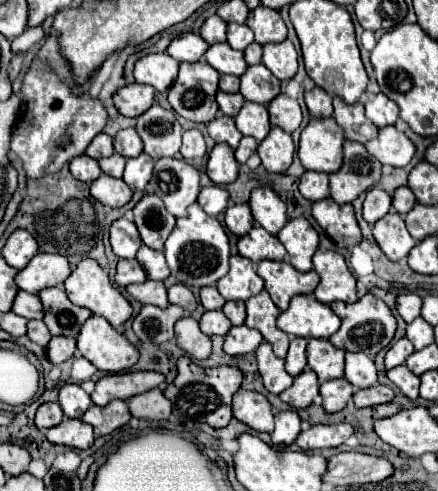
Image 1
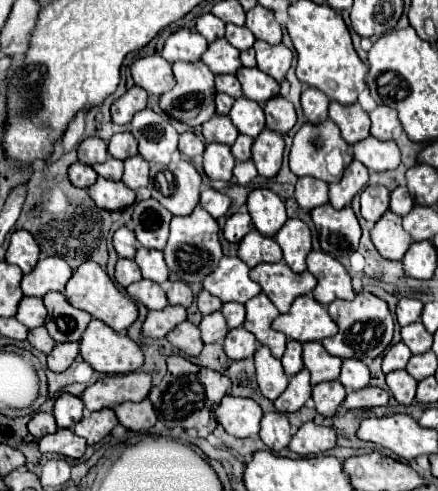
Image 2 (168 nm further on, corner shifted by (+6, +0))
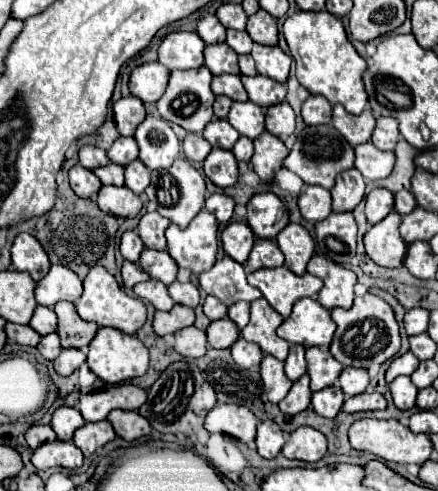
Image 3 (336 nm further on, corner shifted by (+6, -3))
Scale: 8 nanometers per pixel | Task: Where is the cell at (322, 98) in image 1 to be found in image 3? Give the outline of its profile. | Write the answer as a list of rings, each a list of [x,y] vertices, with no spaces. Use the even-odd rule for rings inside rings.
[[[309,96],[303,106],[301,114],[305,124],[315,126],[315,124],[329,124],[331,122],[331,104],[323,96]]]

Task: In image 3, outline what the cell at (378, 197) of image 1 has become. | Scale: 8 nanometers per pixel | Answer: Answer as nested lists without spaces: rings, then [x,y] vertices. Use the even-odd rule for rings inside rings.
[[[377,188],[377,190],[369,192],[365,202],[367,202],[365,214],[367,214],[367,220],[371,224],[381,222],[381,218],[385,218],[393,210],[393,194],[385,188]]]

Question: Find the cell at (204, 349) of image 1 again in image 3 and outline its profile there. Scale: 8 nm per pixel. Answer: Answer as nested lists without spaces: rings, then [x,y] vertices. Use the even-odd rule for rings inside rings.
[[[187,326],[175,334],[175,346],[173,348],[185,358],[201,358],[207,352],[205,332],[195,328],[195,326]]]

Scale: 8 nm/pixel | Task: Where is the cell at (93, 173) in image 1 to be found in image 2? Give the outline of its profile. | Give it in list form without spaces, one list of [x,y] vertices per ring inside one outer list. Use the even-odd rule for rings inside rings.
[[[75,161],[71,167],[69,167],[69,181],[75,185],[75,187],[89,187],[93,185],[97,179],[97,173],[93,171],[91,165],[85,165],[81,161]]]

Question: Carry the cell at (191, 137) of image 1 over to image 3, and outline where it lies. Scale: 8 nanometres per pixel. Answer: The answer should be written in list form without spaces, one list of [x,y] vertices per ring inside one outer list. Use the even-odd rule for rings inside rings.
[[[187,134],[183,140],[183,154],[191,162],[203,162],[209,150],[211,150],[211,144],[199,134]]]

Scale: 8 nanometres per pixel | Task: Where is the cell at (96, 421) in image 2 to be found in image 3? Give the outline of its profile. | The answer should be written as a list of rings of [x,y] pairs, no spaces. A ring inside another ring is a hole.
[[[107,420],[101,422],[89,422],[83,428],[79,428],[73,436],[73,442],[77,448],[81,448],[83,456],[89,458],[99,446],[105,446],[115,438],[113,426]]]

